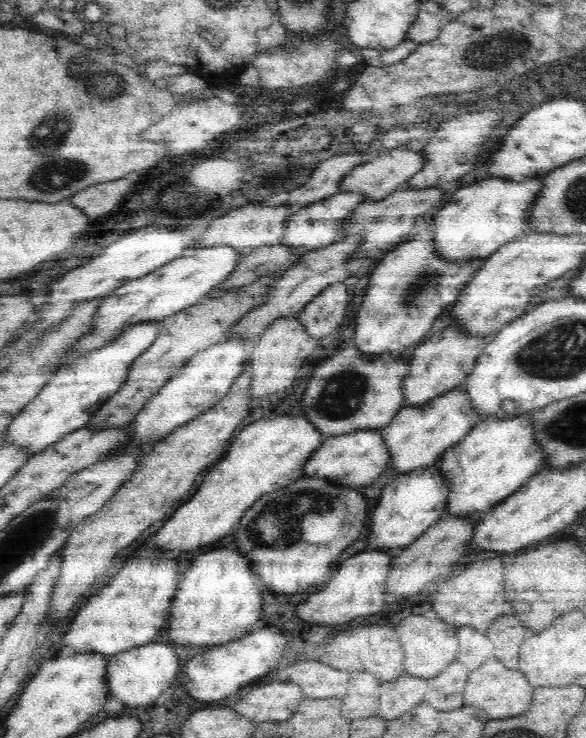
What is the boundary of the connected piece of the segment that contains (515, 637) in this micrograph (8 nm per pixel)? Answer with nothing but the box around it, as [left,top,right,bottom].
[488,618,528,670]

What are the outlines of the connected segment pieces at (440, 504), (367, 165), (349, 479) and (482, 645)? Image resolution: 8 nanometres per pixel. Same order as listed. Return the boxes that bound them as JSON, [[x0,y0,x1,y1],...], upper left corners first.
[[367,465,449,550],[340,148,424,200],[302,429,390,489],[458,626,494,670]]

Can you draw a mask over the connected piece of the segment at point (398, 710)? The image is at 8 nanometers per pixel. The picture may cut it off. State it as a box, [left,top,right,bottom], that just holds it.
[378,676,427,720]

